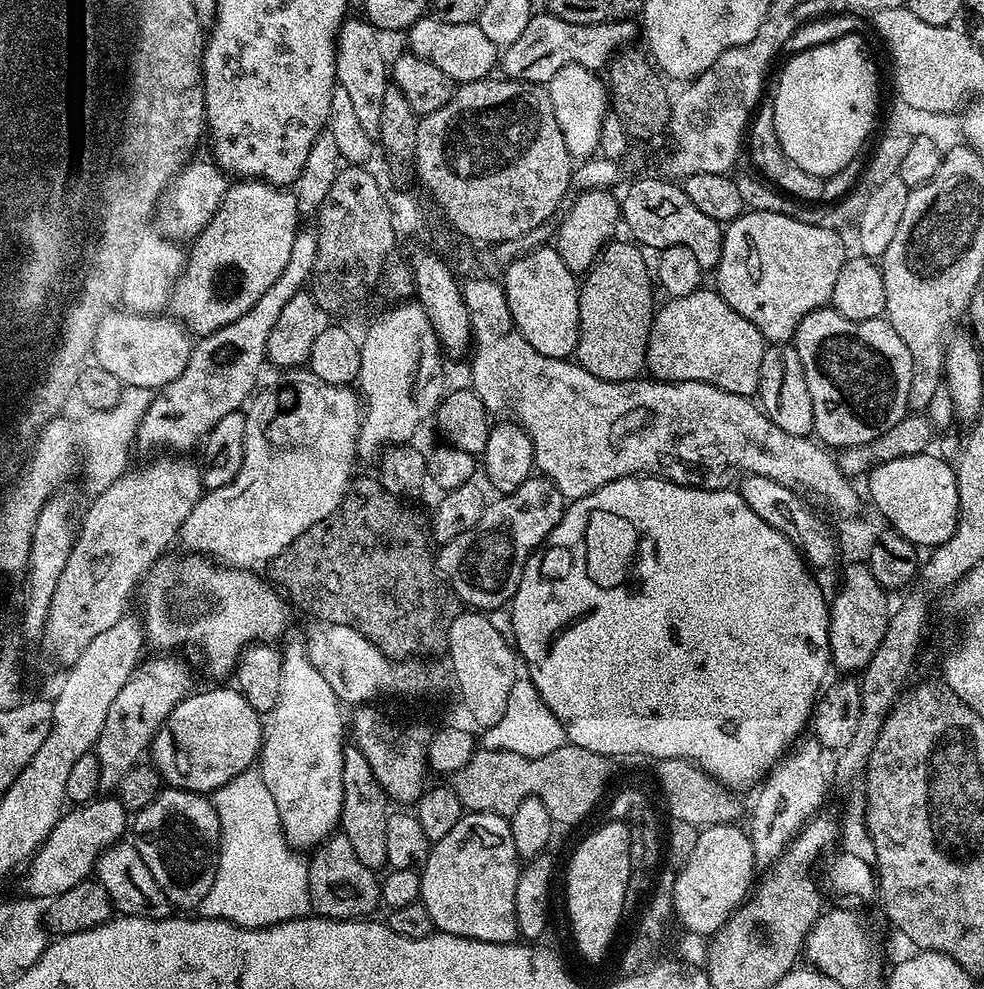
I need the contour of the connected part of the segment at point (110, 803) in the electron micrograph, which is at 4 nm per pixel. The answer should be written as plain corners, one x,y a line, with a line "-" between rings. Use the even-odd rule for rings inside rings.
117,797
94,798
65,811
44,843
33,853
32,868
24,878
27,895
38,900
52,900
87,879
96,860
105,849
117,843
128,828
128,813

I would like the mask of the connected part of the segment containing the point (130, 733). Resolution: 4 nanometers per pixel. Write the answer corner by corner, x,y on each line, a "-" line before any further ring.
156,656
137,664
118,698
110,702
102,734
96,739
94,753
100,763
100,788
119,789
122,778
136,767
140,756
149,751
152,737
168,723
168,715
178,702
193,691
192,676
176,656

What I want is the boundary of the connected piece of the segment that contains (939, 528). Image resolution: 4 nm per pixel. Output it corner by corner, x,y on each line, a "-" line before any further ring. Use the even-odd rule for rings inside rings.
932,455
894,458
894,462
882,462
866,476
873,506
898,534
902,534
902,538
920,550
931,550
944,544
958,526
956,469
951,463

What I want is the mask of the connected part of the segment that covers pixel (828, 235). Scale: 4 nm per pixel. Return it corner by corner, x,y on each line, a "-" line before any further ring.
745,211
724,228
722,258
714,270
715,291
752,323
765,341
791,341
802,318
831,301
834,281
846,259
840,234
831,228
798,222
786,214

